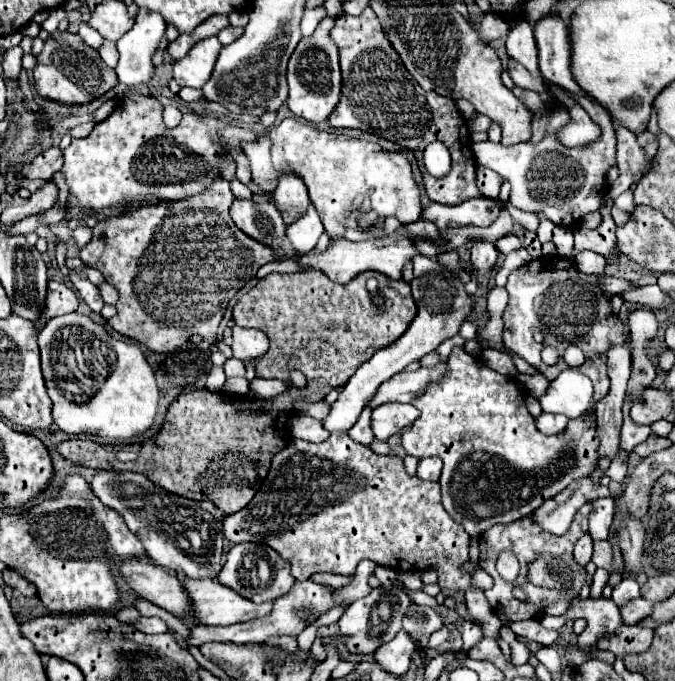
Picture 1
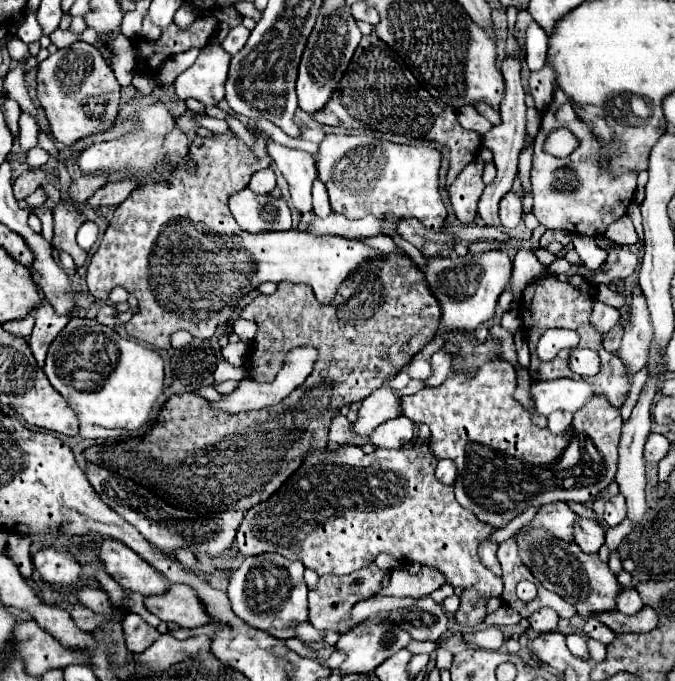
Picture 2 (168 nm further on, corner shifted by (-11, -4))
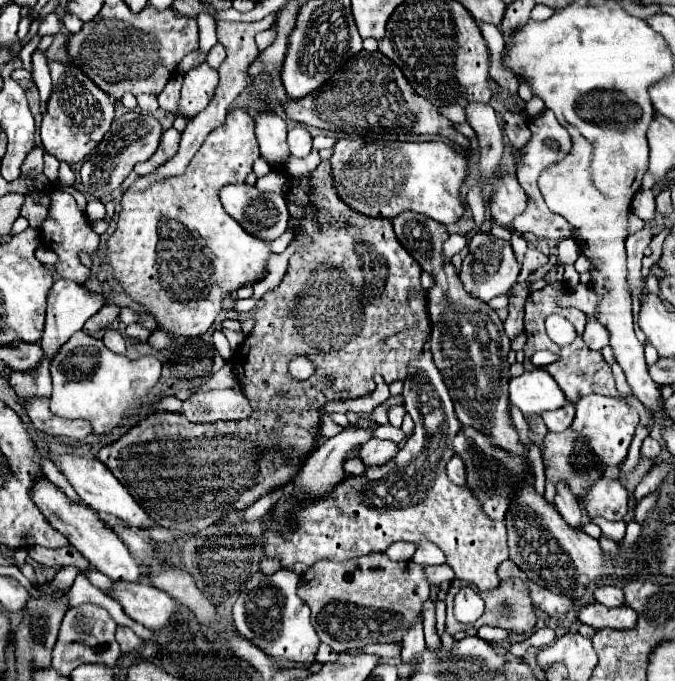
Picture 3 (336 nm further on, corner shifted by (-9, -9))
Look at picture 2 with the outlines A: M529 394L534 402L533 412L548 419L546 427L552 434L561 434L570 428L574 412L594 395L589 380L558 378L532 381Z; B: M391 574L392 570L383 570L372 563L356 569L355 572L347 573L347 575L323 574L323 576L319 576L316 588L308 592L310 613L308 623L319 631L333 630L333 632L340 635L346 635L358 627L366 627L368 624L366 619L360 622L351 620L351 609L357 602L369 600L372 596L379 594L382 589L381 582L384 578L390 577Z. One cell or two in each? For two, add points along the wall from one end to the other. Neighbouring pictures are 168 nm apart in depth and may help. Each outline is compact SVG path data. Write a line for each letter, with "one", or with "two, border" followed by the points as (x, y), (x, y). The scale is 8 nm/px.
A: two, border (573, 413), (566, 410), (555, 410), (546, 416)
B: one

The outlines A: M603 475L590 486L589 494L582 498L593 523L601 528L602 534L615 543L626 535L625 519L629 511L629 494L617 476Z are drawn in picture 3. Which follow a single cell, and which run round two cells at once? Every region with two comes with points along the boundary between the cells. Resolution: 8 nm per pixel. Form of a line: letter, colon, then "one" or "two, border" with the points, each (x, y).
A: two, border (591, 517), (600, 514), (609, 520), (621, 520)

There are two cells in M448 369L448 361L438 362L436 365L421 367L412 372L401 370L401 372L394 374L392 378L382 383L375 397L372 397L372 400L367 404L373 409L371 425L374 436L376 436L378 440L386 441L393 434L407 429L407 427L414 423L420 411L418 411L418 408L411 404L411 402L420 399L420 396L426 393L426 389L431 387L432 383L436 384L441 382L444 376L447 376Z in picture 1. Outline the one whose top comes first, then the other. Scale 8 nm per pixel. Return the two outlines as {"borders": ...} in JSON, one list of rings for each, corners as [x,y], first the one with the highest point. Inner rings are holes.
{"borders":[[[[447,361],[438,362],[429,367],[421,367],[412,372],[401,370],[381,384],[375,397],[372,397],[367,405],[373,409],[388,401],[411,403],[420,399],[420,396],[426,393],[426,389],[431,387],[432,383],[441,382],[444,376],[447,376],[448,369]]],[[[388,401],[386,404],[373,408],[371,425],[374,436],[378,440],[386,441],[393,434],[407,429],[415,422],[420,411],[411,403]]]]}

